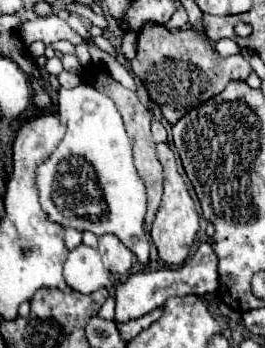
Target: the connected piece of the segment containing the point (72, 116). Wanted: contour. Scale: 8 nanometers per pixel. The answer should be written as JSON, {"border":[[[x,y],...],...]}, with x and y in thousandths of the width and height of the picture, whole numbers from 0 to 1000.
{"border":[[[298,241],[291,253],[245,259],[223,253],[215,264],[215,322],[230,351],[253,362],[238,402],[223,420],[200,431],[200,443],[162,466],[162,494],[208,489],[208,477],[260,448],[313,448],[328,466],[351,471],[366,489],[366,523],[389,552],[396,580],[411,586],[404,615],[381,626],[321,626],[321,621],[238,621],[223,598],[200,580],[192,552],[208,534],[155,534],[155,592],[192,626],[192,638],[230,644],[238,655],[283,655],[298,667],[351,667],[358,678],[389,672],[434,672],[517,741],[525,753],[555,759],[562,747],[562,690],[540,661],[540,626],[547,626],[547,598],[555,598],[555,563],[547,563],[547,523],[525,511],[509,477],[502,477],[502,448],[494,448],[494,408],[472,385],[464,345],[449,316],[434,310],[426,287],[381,264],[366,264],[336,241]]]}

